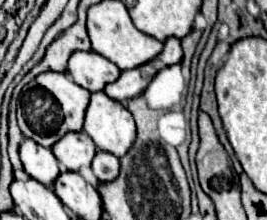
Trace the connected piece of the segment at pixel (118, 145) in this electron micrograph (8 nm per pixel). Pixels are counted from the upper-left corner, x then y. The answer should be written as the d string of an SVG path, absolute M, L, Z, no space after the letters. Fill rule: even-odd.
M97 91L91 93L83 131L93 139L97 149L121 157L133 145L135 121L123 103L109 99L103 91Z

